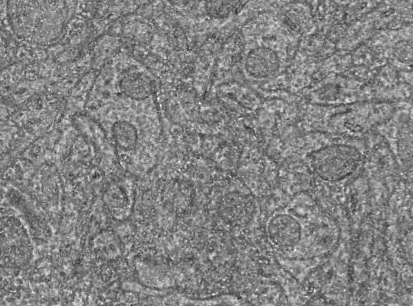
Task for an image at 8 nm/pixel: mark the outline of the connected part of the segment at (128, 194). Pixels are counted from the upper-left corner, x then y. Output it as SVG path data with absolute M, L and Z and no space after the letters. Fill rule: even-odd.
M126 174L117 181L106 184L103 201L110 216L117 222L129 220L135 201L136 178Z

